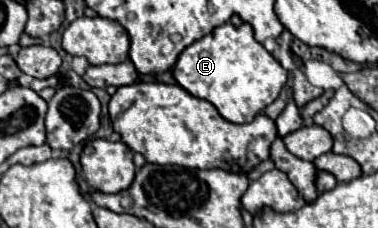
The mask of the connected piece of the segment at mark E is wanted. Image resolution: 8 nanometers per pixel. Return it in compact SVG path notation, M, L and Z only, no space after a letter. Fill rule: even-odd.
M246 22L240 26L222 24L208 36L190 44L178 56L172 74L184 90L212 102L226 120L236 124L250 122L256 114L260 114L280 96L280 90L288 82L288 72L254 38L252 26Z

